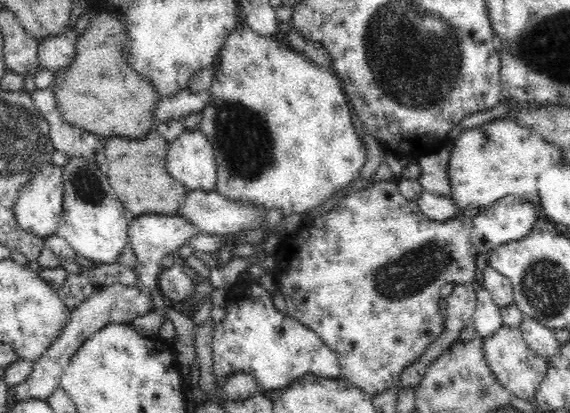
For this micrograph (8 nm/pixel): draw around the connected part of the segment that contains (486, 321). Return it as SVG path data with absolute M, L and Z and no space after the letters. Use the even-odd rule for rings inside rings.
M475 278L472 286L477 291L477 304L473 325L476 334L486 339L503 326L502 318L500 317L500 308L493 302L488 290L484 289L482 279Z

